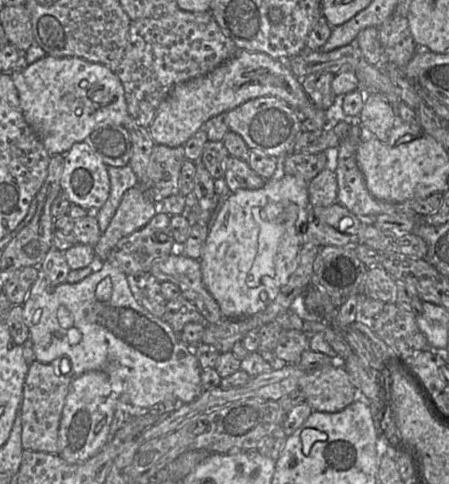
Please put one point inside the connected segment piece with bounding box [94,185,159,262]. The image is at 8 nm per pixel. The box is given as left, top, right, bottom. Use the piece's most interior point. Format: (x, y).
(135, 210)

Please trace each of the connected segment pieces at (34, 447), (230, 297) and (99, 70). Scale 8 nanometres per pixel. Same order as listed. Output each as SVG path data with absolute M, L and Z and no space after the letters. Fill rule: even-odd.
M61 358L49 364L34 360L25 378L23 399L20 405L22 419L22 446L24 450L58 454L59 426L66 397L74 379L72 370L63 374L60 370Z
M278 172L260 189L239 189L223 198L199 261L203 284L225 319L245 318L263 311L296 270L303 247L302 227L307 223L310 206L308 184L301 178Z
M45 57L28 64L21 72L11 74L17 89L23 116L38 136L50 156L65 155L75 143L84 142L98 127L107 124L123 125L133 119L128 111L123 85L116 73L100 63L79 57Z

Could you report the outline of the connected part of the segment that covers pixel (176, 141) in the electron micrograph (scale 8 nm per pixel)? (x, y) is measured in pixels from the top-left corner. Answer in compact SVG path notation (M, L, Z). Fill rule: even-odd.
M239 50L213 71L176 84L161 102L148 130L155 145L180 147L204 128L204 124L212 117L264 96L274 96L285 101L295 109L301 122L312 118L318 109L305 93L301 79L293 75L285 60L276 60L261 52Z

